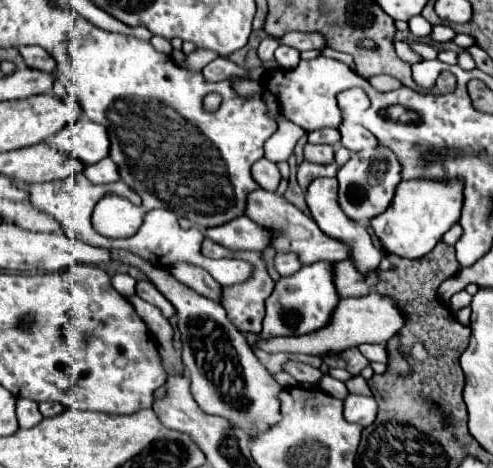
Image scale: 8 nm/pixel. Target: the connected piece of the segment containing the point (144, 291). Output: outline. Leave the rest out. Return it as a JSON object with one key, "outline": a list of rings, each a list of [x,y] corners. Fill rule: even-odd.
{"outline":[[[143,280],[143,282],[137,282],[137,296],[141,296],[143,300],[155,304],[155,306],[161,310],[161,314],[163,314],[165,318],[175,316],[173,304],[171,304],[151,282],[145,282],[145,280]]]}

